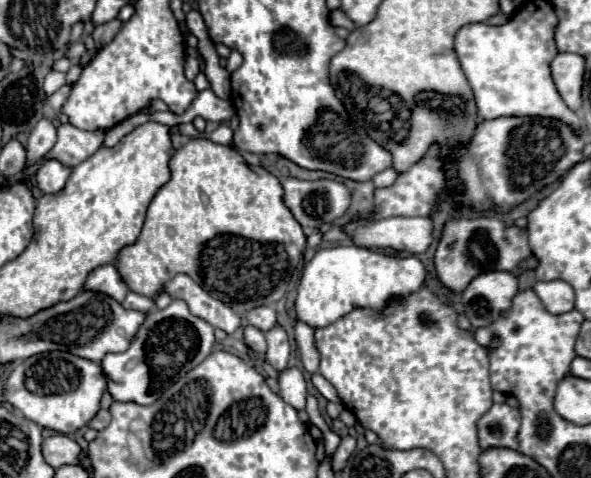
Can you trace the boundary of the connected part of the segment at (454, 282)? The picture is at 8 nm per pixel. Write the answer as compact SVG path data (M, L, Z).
M450 216L450 220L442 230L434 264L442 284L454 292L462 292L470 284L470 280L476 278L478 274L490 270L514 270L530 254L532 252L528 248L528 232L524 228L518 228L514 224L508 226L506 222L488 216L476 216L476 218Z

